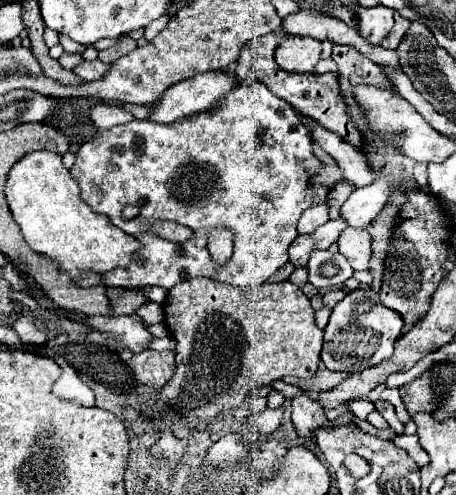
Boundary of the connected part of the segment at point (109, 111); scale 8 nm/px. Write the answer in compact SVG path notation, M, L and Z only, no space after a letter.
M97 103L91 107L91 121L99 129L109 129L111 125L123 125L123 123L129 123L131 119L133 119L133 115L127 113L121 105Z

